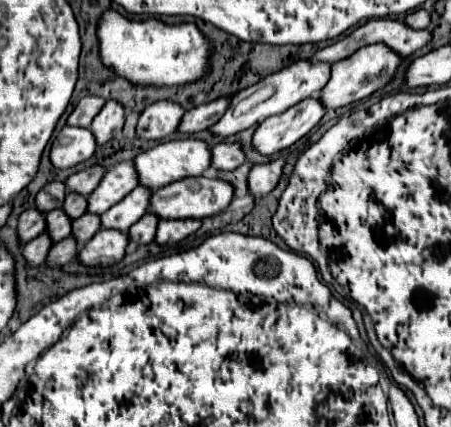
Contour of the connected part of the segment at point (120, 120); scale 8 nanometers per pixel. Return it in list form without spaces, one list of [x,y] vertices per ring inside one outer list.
[[[109,99],[105,107],[97,113],[97,117],[91,123],[91,131],[95,135],[95,141],[99,145],[113,139],[117,133],[121,133],[125,123],[125,109],[115,99]]]

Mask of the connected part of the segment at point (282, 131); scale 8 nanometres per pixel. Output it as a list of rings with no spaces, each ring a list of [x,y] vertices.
[[[309,97],[293,107],[289,107],[285,113],[273,115],[259,123],[253,145],[263,155],[273,155],[277,151],[287,149],[295,141],[299,141],[303,135],[307,135],[325,115],[325,107],[319,97]]]

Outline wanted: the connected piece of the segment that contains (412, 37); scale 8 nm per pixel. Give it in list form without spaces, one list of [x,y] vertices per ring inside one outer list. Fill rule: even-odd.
[[[369,19],[337,43],[331,43],[325,49],[317,51],[311,59],[329,59],[329,63],[335,63],[371,43],[387,43],[393,51],[407,57],[425,47],[431,41],[431,37],[431,29],[417,31],[401,19]]]

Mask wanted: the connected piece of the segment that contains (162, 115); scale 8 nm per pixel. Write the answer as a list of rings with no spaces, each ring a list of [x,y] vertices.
[[[157,101],[149,105],[137,123],[137,137],[163,139],[173,135],[185,115],[185,109],[175,101]]]

